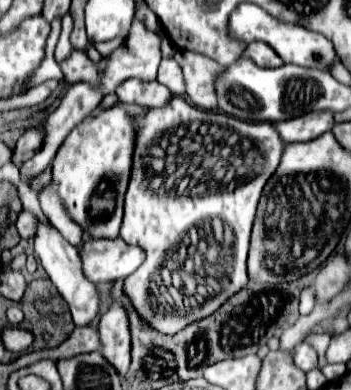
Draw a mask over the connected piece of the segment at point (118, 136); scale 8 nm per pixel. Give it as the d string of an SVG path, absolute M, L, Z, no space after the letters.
M111 106L109 110L103 110L95 118L85 118L81 124L77 124L71 134L61 144L55 160L53 160L53 182L57 186L57 192L63 200L63 206L67 208L69 216L81 224L81 228L93 236L93 238L117 238L119 226L123 220L123 204L125 204L125 192L129 186L131 166L133 166L133 140L137 136L137 126L133 122L133 116L123 106Z

